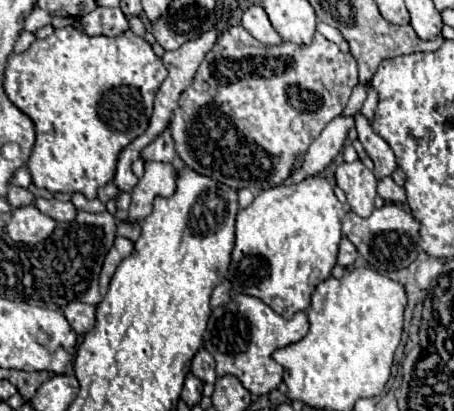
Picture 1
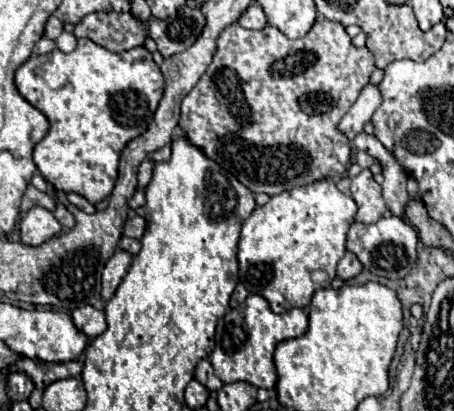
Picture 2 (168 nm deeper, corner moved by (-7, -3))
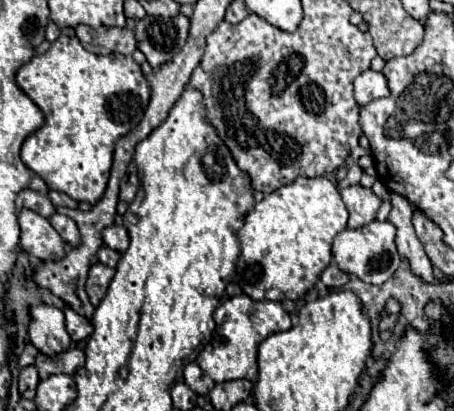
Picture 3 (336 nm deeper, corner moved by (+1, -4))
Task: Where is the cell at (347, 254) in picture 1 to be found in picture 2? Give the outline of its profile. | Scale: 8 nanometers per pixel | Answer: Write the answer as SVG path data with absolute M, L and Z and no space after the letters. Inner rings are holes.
M346 251L346 255L340 259L338 263L338 277L348 281L352 277L356 277L362 271L362 263L356 259L356 255L352 255L352 251Z

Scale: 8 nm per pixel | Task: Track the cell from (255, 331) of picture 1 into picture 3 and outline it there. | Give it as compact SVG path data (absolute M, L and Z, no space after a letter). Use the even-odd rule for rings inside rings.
M242 294L236 298L228 298L222 302L214 312L216 330L210 340L210 344L200 352L196 358L198 366L214 380L214 382L228 382L228 380L256 380L258 378L258 364L256 364L256 352L258 344L268 338L274 332L288 330L292 326L288 312L282 308L280 302L272 300L252 300L250 296Z

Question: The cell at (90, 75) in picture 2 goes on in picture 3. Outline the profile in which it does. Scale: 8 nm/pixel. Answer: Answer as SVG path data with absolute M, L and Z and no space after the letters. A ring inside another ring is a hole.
M60 36L52 42L46 54L34 56L28 64L24 64L16 74L18 86L34 100L34 104L44 112L46 122L40 130L30 134L22 144L22 162L36 172L50 190L58 190L68 194L72 200L86 200L96 204L108 184L108 174L112 168L114 144L118 138L128 134L144 116L144 110L150 102L150 86L142 76L140 66L132 60L132 56L124 54L108 54L98 56L88 52L80 40L74 36Z

